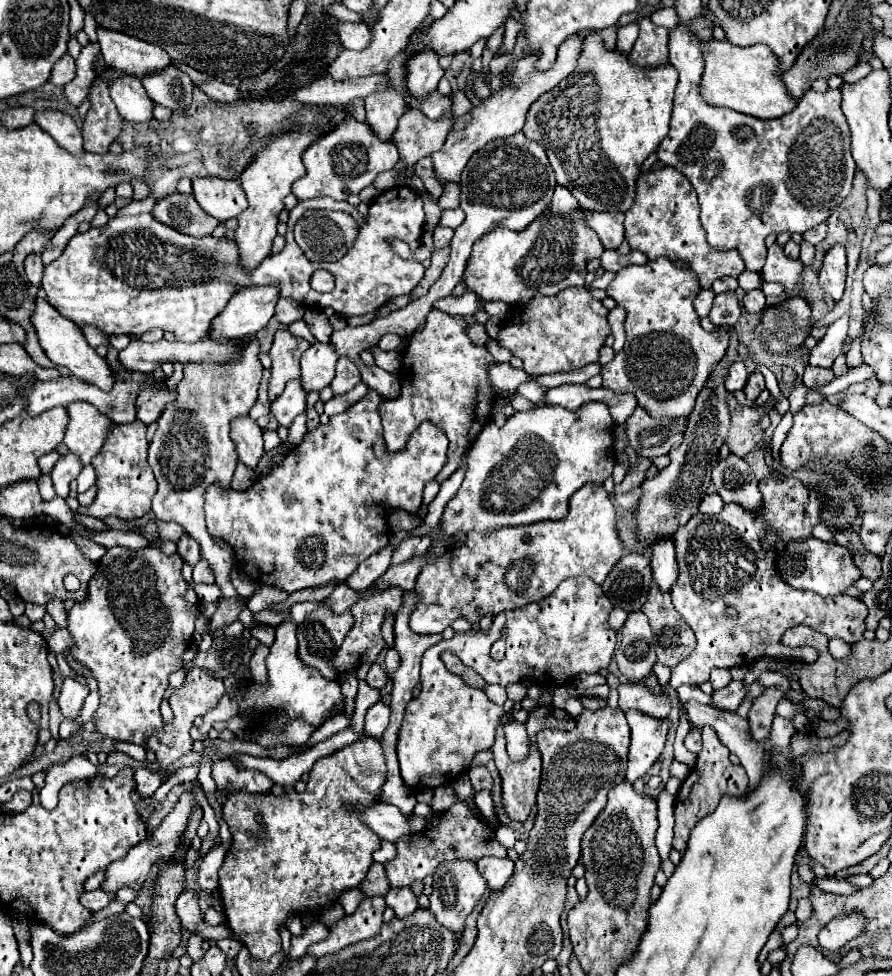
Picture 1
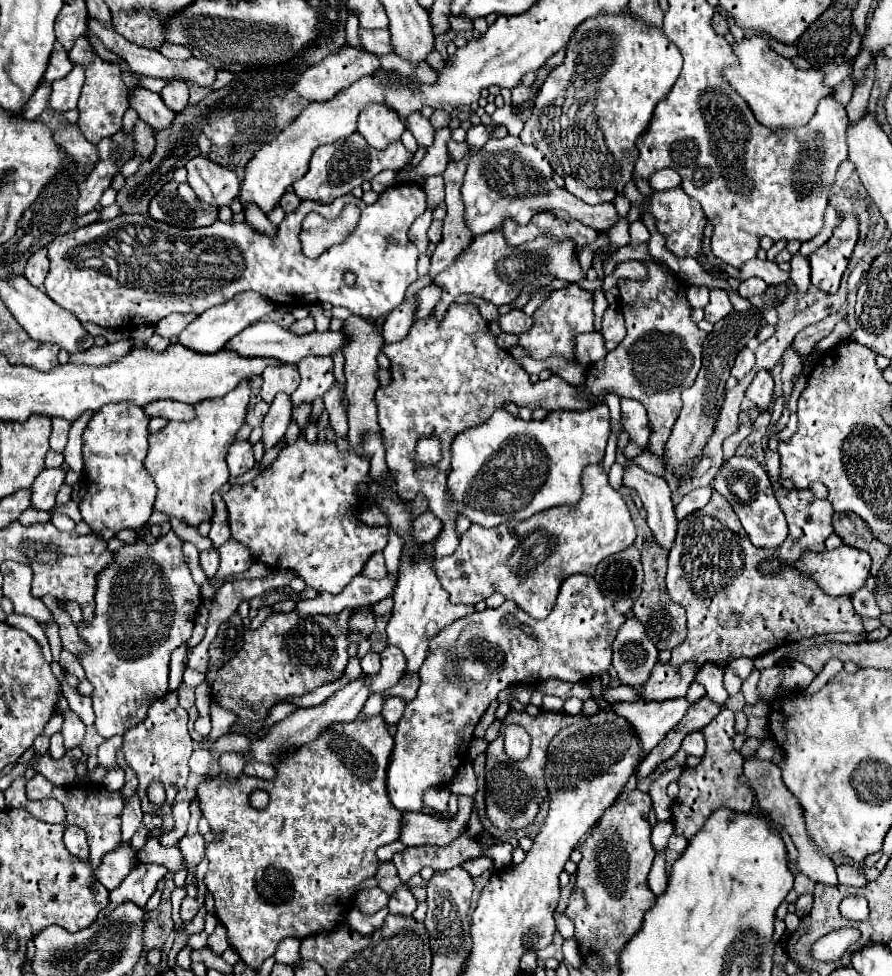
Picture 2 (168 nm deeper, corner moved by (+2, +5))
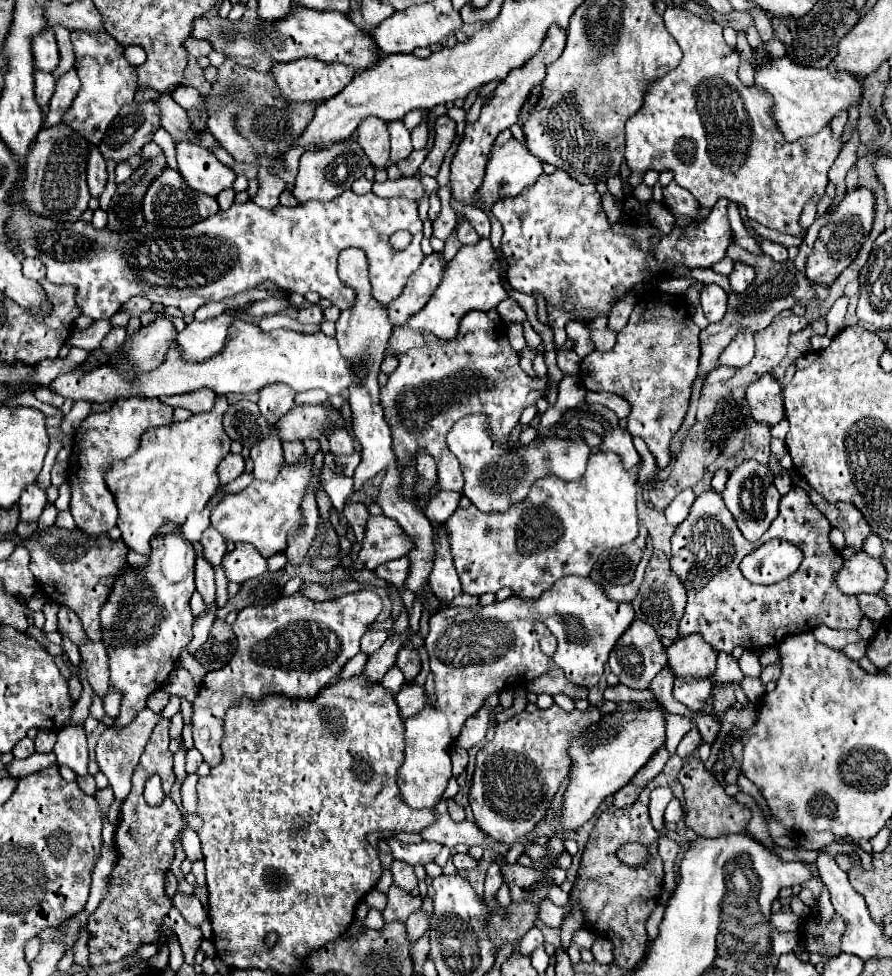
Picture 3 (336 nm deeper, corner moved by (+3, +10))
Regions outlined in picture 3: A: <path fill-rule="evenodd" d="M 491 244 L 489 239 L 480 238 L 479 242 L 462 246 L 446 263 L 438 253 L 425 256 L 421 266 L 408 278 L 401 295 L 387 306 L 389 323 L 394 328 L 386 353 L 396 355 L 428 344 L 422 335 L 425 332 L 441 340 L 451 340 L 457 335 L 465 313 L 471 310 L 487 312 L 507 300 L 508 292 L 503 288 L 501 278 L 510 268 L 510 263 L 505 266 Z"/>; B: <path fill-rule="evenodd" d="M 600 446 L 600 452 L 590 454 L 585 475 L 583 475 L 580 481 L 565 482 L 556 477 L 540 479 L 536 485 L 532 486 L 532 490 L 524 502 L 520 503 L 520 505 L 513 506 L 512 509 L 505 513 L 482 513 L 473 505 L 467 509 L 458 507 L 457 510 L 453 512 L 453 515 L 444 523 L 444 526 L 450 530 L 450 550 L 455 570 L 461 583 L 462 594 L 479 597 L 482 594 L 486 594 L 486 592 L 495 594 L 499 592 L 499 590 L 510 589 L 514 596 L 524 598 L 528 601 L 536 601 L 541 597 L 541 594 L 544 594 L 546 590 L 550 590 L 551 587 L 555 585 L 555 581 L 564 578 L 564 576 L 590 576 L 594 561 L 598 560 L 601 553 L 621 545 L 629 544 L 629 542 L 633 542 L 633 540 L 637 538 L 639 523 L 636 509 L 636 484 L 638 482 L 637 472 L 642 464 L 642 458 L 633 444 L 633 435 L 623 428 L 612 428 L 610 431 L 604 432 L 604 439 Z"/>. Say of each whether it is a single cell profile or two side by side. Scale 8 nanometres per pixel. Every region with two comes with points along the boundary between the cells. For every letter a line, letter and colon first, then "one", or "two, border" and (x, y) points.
A: two, border (445, 263), (440, 280), (424, 305), (402, 325), (394, 327)
B: two, border (601, 451), (611, 451), (620, 460), (624, 469), (637, 469)

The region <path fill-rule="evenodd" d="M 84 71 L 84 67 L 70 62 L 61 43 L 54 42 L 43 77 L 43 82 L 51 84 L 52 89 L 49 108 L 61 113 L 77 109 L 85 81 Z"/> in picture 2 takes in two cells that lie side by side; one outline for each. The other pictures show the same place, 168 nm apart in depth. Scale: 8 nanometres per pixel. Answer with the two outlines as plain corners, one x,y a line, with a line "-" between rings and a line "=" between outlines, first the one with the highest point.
58,41
54,42
52,52
48,58
47,69
44,72
43,82
52,84
57,79
63,79
72,71
74,64
70,62
68,53
=
74,64
72,71
69,71
68,75
63,79
52,82
49,108
54,109
54,112
61,113
77,109
85,81
84,71
84,67

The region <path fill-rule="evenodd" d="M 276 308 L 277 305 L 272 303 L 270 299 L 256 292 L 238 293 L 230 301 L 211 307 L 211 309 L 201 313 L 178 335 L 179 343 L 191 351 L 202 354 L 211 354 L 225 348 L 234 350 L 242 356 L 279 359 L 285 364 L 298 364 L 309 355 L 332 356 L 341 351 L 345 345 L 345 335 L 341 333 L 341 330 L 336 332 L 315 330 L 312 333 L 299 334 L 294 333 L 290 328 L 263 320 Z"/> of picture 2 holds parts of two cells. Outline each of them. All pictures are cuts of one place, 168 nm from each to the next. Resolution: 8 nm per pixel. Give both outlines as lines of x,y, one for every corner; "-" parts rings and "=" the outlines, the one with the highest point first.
246,291
238,293
230,301
211,307
211,309
201,313
195,321
192,321
178,335
179,343
191,349
191,351
197,351
197,353
211,354
218,352
225,348
226,343
229,343
234,336
245,331
246,327
250,327
253,323
263,320
266,315
271,313
271,311
275,311
276,308
277,305
272,303
270,299
256,292
=
261,320
253,323
250,327
246,327
245,331
234,336
229,343
226,343
225,349
234,350
242,356
268,357
279,359
285,364
298,364
309,355
332,356
341,351
344,345
345,335
341,333
341,330
336,332
330,330
319,332
315,330
312,333
299,334
272,321

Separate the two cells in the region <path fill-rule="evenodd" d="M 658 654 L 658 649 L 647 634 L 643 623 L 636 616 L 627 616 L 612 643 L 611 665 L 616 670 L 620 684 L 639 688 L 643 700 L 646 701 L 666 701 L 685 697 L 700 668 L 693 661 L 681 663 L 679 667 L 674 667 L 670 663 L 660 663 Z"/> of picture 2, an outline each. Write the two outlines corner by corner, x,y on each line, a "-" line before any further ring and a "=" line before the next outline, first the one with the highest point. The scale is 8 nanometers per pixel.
629,615
612,643
612,666
620,684
641,689
658,661
658,649
636,616
=
657,661
650,678
641,687
641,696
646,701
666,701
685,697
690,685
696,680
700,668
693,661
674,667

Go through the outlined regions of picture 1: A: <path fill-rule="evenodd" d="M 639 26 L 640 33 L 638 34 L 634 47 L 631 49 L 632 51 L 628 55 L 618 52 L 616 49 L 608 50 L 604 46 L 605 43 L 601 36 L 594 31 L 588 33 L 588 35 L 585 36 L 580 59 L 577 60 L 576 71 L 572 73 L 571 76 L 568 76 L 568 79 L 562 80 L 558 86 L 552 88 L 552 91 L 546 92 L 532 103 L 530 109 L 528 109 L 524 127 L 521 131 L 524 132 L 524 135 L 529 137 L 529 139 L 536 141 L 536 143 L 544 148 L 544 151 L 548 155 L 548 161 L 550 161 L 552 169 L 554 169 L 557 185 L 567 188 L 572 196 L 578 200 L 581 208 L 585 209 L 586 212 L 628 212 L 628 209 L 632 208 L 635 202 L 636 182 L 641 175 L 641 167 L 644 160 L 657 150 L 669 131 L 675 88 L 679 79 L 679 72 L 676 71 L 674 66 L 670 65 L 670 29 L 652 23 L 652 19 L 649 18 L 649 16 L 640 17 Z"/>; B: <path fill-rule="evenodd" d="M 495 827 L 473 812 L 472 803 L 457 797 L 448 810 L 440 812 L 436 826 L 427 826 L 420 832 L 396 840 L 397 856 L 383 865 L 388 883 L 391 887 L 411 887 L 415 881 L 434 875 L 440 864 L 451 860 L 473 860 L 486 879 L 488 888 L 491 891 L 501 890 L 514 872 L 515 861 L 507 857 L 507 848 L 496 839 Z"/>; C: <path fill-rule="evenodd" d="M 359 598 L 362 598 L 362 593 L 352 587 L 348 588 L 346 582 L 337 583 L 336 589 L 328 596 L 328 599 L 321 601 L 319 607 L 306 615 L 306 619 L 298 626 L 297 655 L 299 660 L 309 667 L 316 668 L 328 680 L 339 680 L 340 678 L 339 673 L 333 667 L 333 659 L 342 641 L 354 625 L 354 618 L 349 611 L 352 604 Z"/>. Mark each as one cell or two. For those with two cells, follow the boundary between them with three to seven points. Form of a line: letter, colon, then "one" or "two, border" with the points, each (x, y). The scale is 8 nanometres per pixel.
A: two, border (628, 55), (627, 58), (634, 65), (641, 67), (669, 64)
B: two, border (506, 857), (485, 856), (475, 861)
C: two, border (324, 602), (338, 613), (348, 611)

